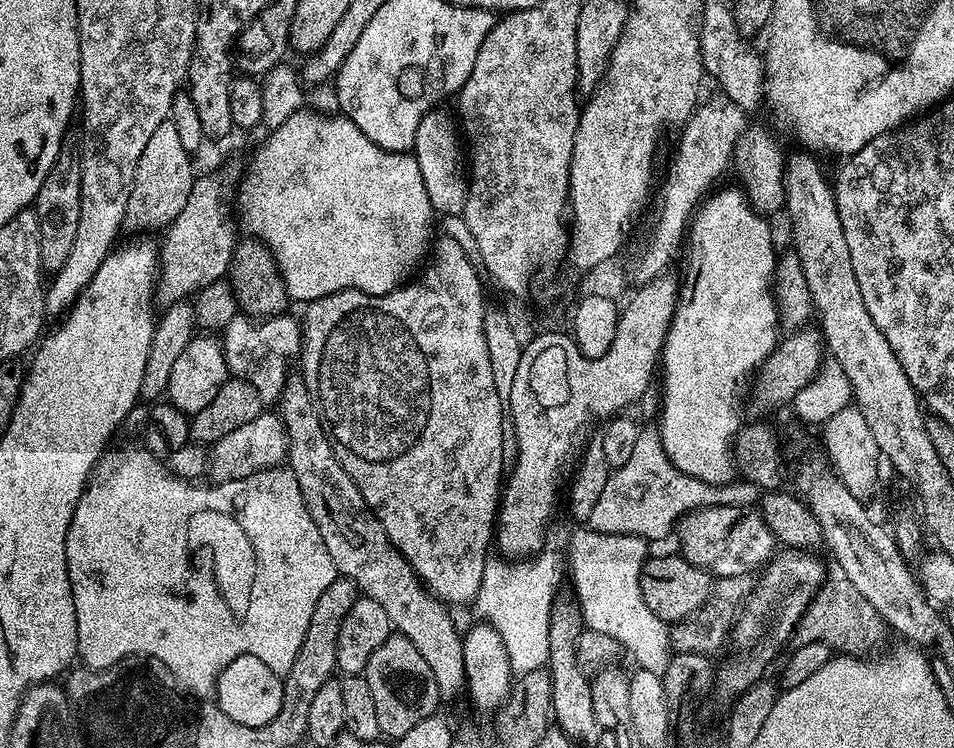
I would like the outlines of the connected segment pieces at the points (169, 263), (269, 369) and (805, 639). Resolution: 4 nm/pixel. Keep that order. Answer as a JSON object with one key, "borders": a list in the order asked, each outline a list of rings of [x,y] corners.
{"borders":[[[[192,188],[186,206],[182,206],[178,218],[174,218],[163,233],[164,241],[158,244],[155,299],[159,303],[161,300],[161,305],[164,306],[175,304],[221,279],[232,263],[232,252],[238,243],[236,232],[238,233],[238,228],[234,223],[234,212],[230,204],[208,200],[208,196],[200,192],[200,188]]],[[[238,314],[222,329],[224,361],[229,373],[237,380],[245,380],[254,386],[265,405],[272,406],[279,401],[284,384],[290,375],[288,367],[292,359],[302,352],[302,324],[292,314],[281,314],[267,318],[253,318]]],[[[845,576],[837,577],[825,579],[807,601],[796,626],[797,639],[801,643],[823,642],[826,638],[824,634],[837,634],[834,639],[829,639],[831,649],[857,658],[871,655],[878,650],[876,648],[888,633],[887,625],[874,603],[852,581]]]]}

